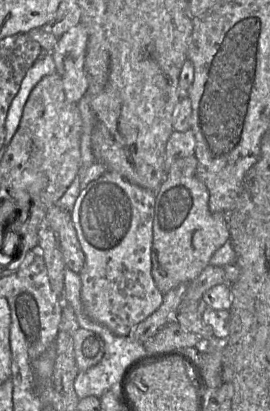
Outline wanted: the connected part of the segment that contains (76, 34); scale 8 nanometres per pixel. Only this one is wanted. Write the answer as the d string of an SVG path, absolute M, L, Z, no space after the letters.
M82 23L72 27L58 40L52 51L56 72L60 75L66 99L78 105L88 88L84 63L88 32Z

